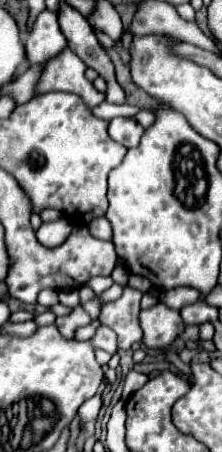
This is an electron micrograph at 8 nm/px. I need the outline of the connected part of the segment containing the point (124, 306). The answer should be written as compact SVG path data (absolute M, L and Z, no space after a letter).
M126 286L124 294L114 300L114 302L106 302L100 306L100 324L112 328L118 334L118 348L128 350L134 342L142 340L142 328L138 322L138 314L140 314L140 298L142 292Z

